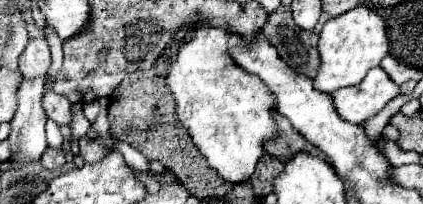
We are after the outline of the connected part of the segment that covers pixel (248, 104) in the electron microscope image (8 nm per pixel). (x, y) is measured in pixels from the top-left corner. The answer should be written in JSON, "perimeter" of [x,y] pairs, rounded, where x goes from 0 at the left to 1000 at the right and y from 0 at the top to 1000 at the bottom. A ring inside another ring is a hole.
{"perimeter":[[[475,103],[456,132],[452,191],[423,221],[418,279],[404,309],[395,348],[400,377],[390,397],[414,485],[414,554],[423,574],[423,603],[442,632],[452,691],[489,779],[494,819],[537,897],[584,887],[598,858],[608,789],[626,750],[626,691],[655,672],[655,613],[645,613],[645,564],[641,564],[655,525],[645,456],[636,456],[636,426],[608,368],[593,368],[565,319],[556,319],[551,279],[541,270],[541,240],[570,211],[574,201],[546,172],[541,152],[522,132],[494,132],[485,103]]]}

